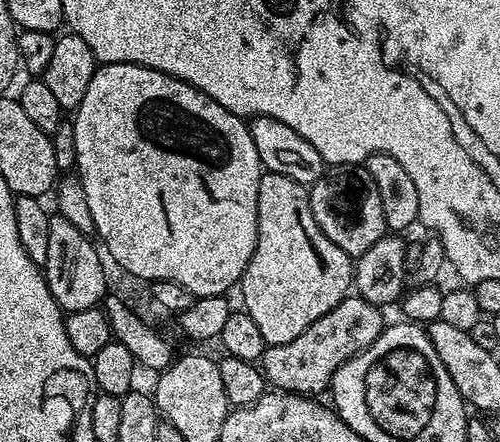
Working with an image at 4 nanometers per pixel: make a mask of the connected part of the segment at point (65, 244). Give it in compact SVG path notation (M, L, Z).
M60 213L50 214L49 224L51 246L47 249L47 261L43 264L43 274L49 292L65 313L98 306L107 294L105 267L101 264L102 252L93 248L94 240L86 232L75 229L75 225L71 225L71 221L67 221L67 217Z

